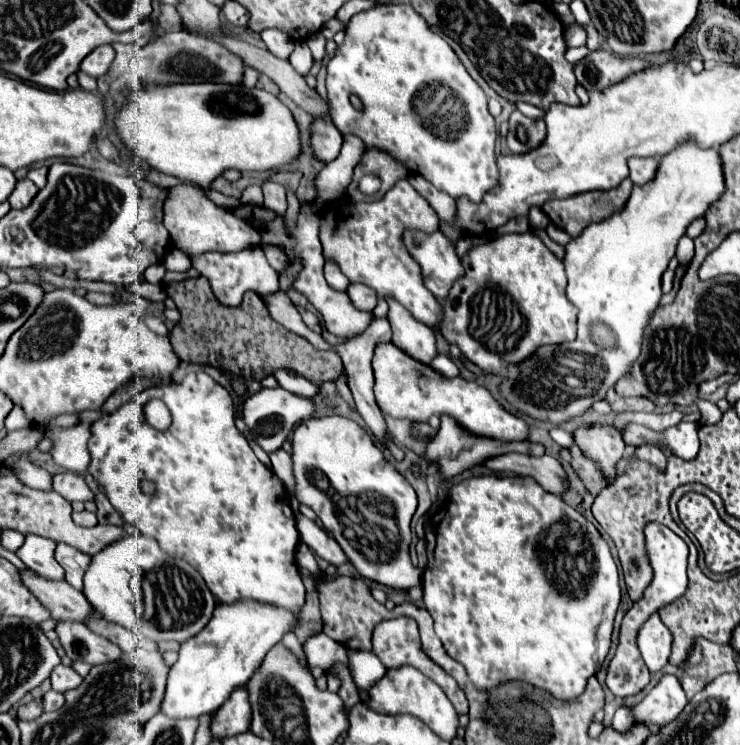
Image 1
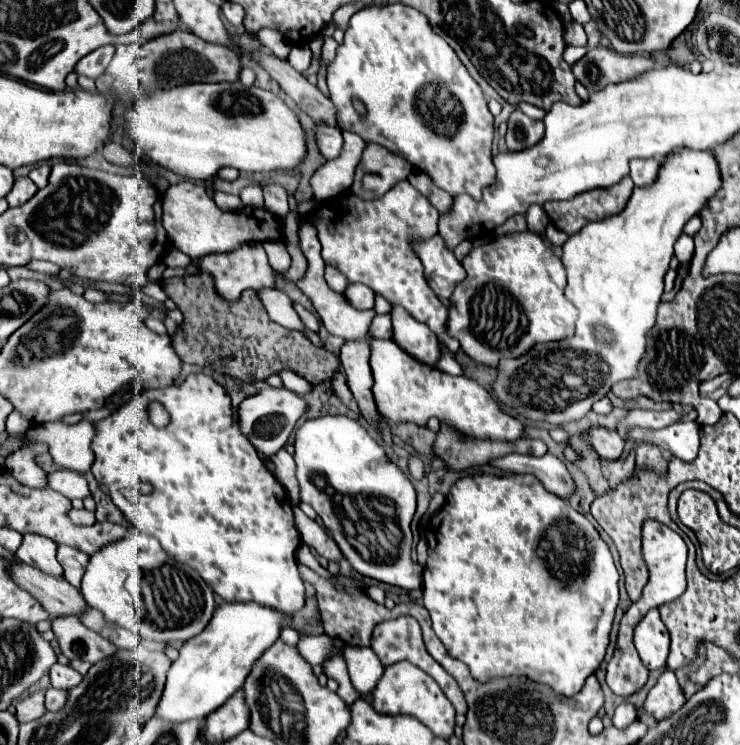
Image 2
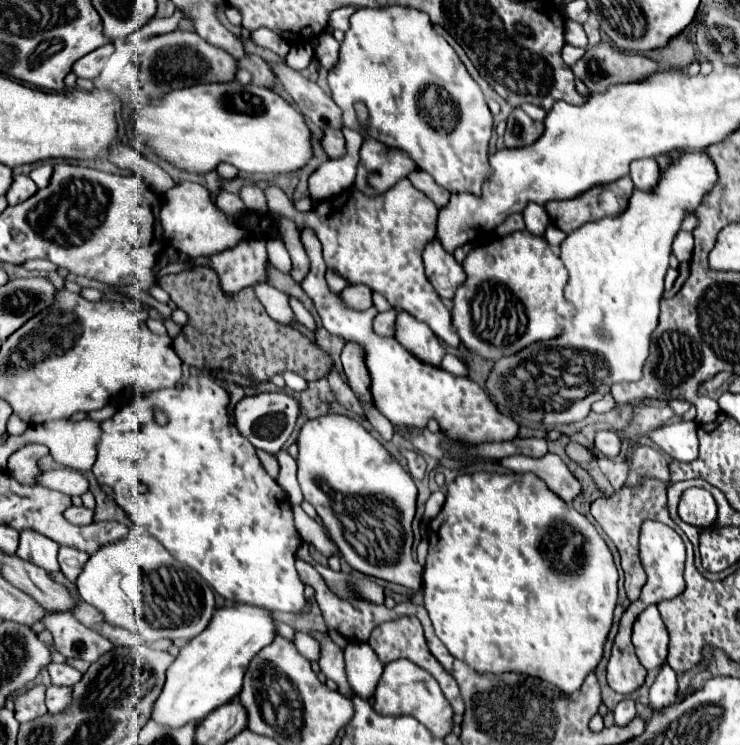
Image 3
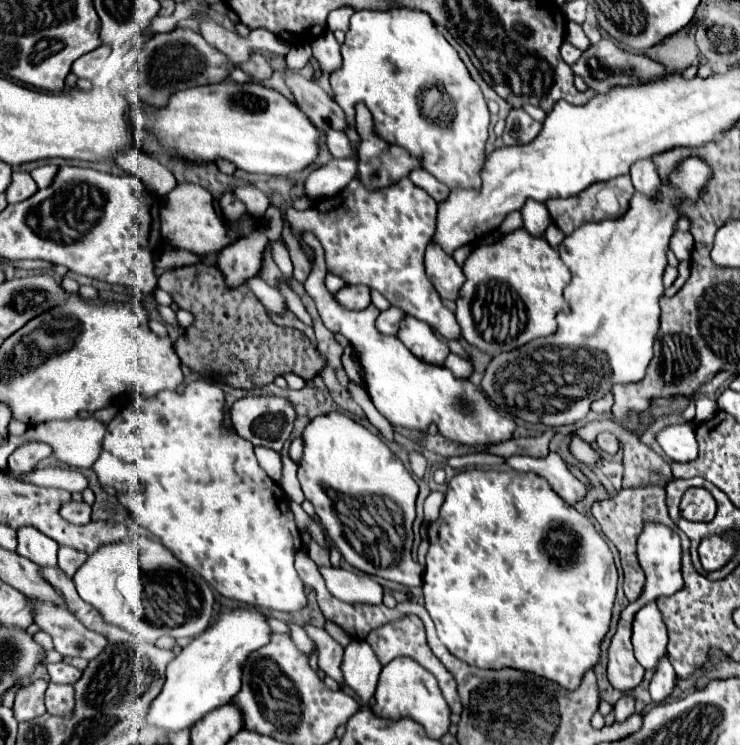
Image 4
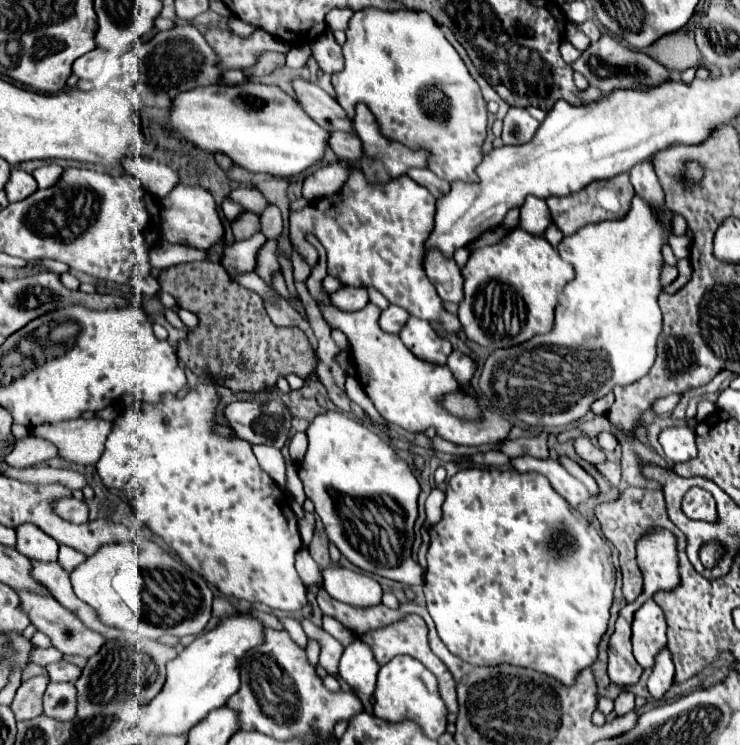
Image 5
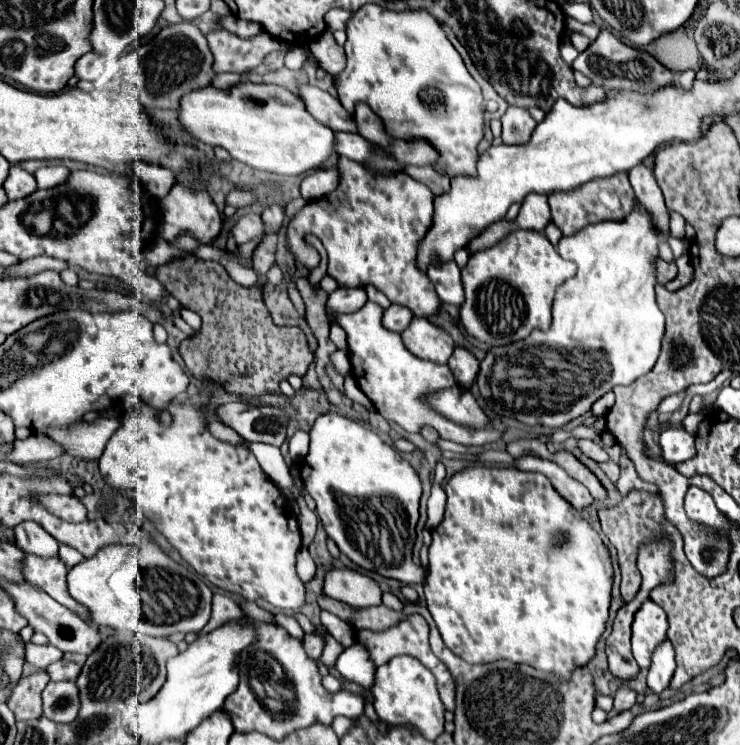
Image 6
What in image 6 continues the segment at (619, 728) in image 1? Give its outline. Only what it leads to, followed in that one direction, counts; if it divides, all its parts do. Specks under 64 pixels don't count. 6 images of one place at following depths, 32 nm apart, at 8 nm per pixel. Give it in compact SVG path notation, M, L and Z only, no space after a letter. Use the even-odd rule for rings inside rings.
M622 684L614 696L614 710L626 712L626 710L634 708L634 704L636 704L636 692L630 690L626 684Z

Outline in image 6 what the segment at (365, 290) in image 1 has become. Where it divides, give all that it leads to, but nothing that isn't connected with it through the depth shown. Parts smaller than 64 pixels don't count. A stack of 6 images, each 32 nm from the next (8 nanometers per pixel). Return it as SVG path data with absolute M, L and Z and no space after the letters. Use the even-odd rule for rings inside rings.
M338 288L328 296L326 308L330 312L356 312L366 304L368 296L364 288Z

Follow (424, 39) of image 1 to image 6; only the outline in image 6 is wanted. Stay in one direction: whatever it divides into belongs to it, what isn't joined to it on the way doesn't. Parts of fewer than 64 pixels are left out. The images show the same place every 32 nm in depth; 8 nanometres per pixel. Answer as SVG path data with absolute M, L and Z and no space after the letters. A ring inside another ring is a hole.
M366 4L348 20L346 34L346 68L334 76L340 104L352 114L356 102L366 102L382 120L388 136L406 142L424 140L432 144L438 152L438 160L432 166L436 166L440 174L448 178L476 176L476 162L480 158L478 144L484 138L484 98L478 82L466 70L460 54L450 44L436 18L422 10L392 12L376 4Z

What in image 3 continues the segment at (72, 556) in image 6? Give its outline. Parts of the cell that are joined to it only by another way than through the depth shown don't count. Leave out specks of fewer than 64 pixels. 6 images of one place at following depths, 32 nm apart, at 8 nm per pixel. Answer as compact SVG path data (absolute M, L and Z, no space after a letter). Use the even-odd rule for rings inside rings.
M60 546L58 550L58 562L60 562L60 568L64 572L64 576L68 580L72 580L72 584L78 580L84 564L88 560L88 554L76 550L76 548L70 548L70 546Z

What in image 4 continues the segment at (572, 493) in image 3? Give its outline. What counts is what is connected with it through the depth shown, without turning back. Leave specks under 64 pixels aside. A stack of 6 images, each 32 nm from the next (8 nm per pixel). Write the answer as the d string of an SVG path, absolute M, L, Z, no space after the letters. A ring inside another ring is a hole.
M550 452L544 458L510 456L510 458L506 458L506 464L510 468L514 468L516 472L534 472L534 474L546 478L550 488L568 504L578 502L586 494L586 486L576 476L572 476L568 466L564 464L564 460L554 452Z

